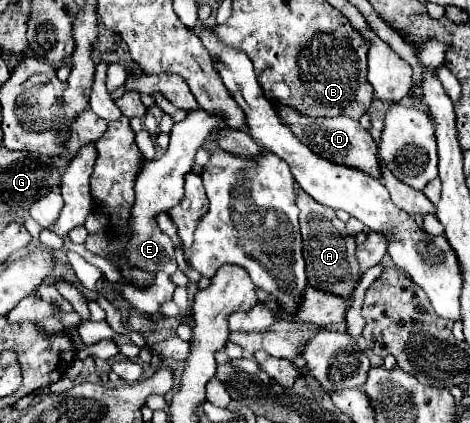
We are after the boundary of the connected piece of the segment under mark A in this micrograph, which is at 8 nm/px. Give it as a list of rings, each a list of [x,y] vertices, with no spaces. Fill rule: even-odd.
[[[298,190],[296,206],[300,208],[300,230],[304,240],[304,258],[308,266],[308,282],[314,288],[334,292],[338,296],[352,296],[354,286],[360,278],[358,262],[356,262],[356,244],[354,236],[344,234],[344,222],[340,222],[332,208],[318,204],[310,194]]]

